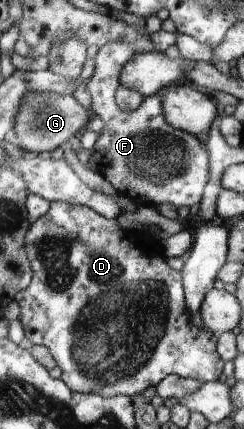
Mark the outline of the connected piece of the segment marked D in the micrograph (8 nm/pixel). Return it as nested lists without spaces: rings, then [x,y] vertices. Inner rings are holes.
[[[52,201],[48,212],[32,222],[32,226],[25,234],[25,245],[29,253],[29,259],[32,261],[32,268],[34,268],[34,284],[30,284],[30,288],[26,287],[26,292],[18,293],[18,300],[22,302],[21,321],[25,337],[33,345],[44,345],[50,351],[63,372],[61,379],[71,389],[83,393],[95,392],[105,397],[113,397],[114,395],[132,397],[144,392],[150,386],[156,387],[161,380],[170,375],[200,379],[204,383],[206,381],[218,381],[225,363],[216,349],[219,338],[212,331],[207,331],[205,327],[196,328],[188,320],[186,302],[184,302],[183,274],[181,271],[174,272],[166,264],[166,256],[157,247],[147,244],[146,248],[142,248],[142,240],[134,238],[134,236],[128,236],[118,226],[116,219],[105,217],[94,209],[82,205],[71,205],[60,201]]]

